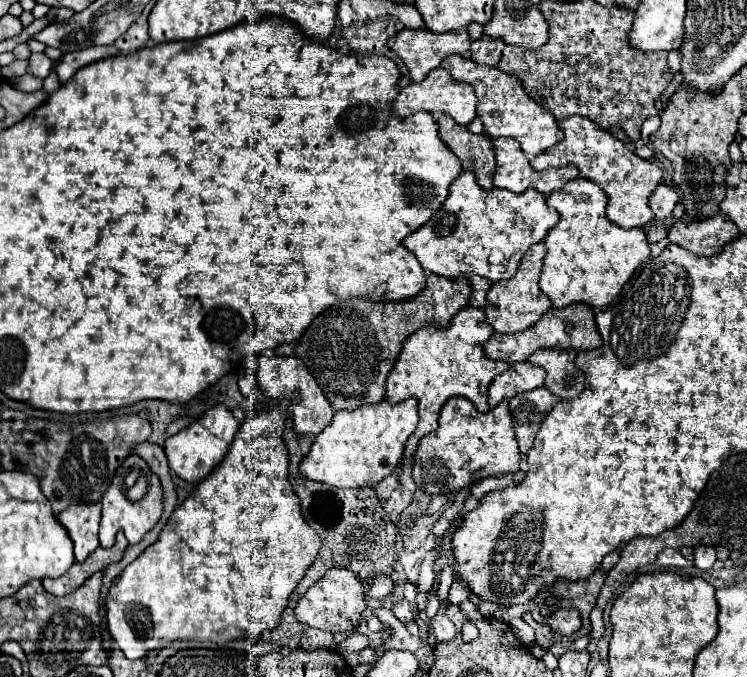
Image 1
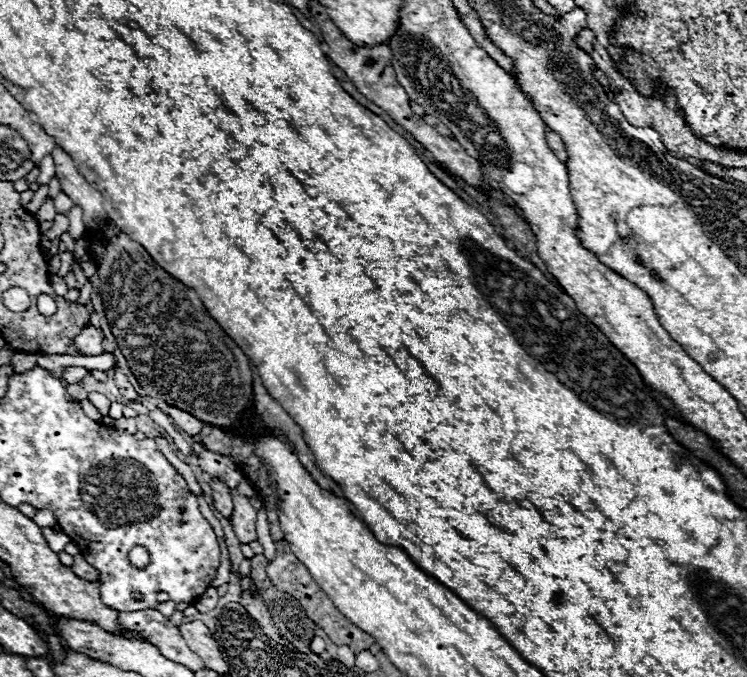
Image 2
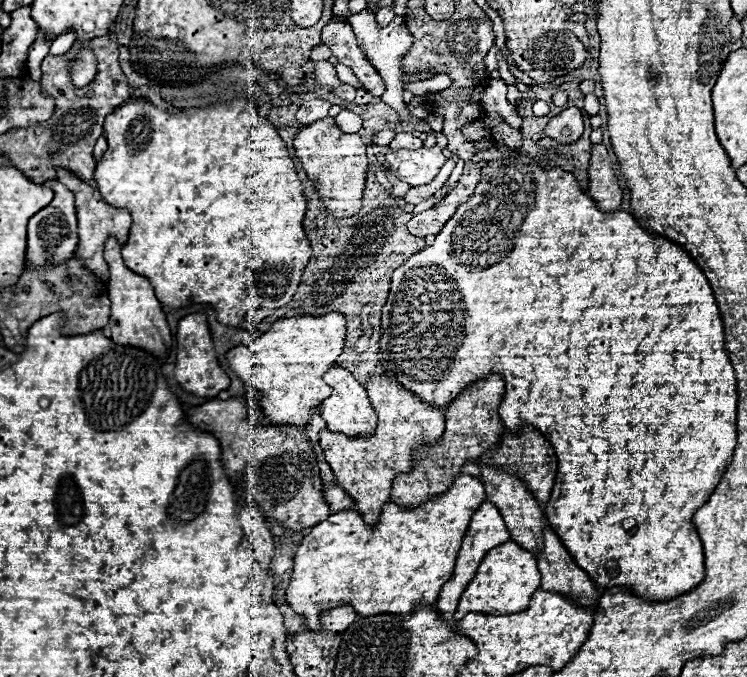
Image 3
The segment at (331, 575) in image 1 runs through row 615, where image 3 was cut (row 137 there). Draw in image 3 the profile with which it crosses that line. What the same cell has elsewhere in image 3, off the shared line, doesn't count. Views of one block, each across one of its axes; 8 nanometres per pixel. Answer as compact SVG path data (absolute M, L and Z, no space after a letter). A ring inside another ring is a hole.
M324 118L302 128L296 136L296 156L308 178L324 200L324 206L336 216L346 218L362 208L362 190L368 172L366 142L360 134L344 134L334 118Z

